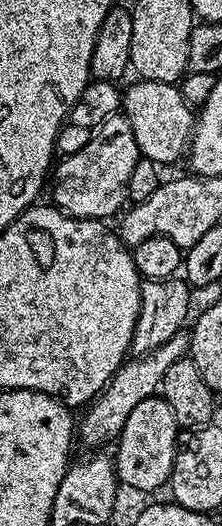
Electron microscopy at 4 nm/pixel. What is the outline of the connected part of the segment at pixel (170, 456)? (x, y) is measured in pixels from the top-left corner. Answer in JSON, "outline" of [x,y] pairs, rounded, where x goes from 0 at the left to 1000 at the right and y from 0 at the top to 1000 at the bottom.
{"outline":[[[730,751],[676,753],[622,768],[599,787],[581,787],[581,802],[563,802],[514,846],[509,873],[541,922],[572,926],[577,920],[626,935],[680,935],[730,920],[739,926],[770,911],[811,819],[802,802],[779,795],[779,779],[761,779],[761,764],[743,764]]]}

